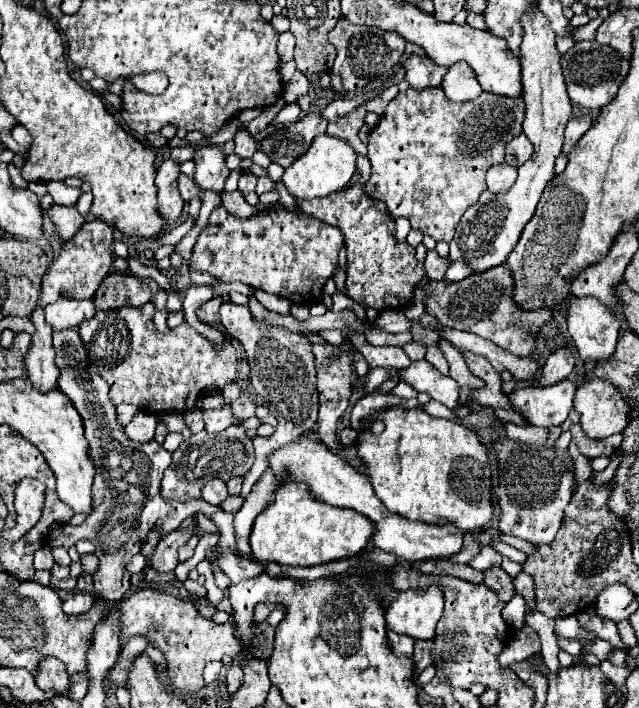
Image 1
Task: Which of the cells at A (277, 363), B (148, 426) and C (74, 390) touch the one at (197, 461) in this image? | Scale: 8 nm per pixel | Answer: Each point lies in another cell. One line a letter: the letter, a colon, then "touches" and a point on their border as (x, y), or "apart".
A: touches (254, 456)
B: apart
C: touches (161, 483)

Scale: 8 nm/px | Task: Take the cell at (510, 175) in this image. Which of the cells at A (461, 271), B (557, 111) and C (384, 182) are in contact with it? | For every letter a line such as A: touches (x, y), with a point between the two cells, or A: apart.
A: apart
B: touches (508, 188)
C: touches (488, 170)

